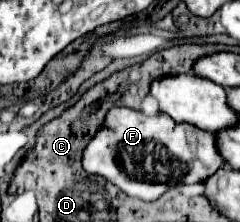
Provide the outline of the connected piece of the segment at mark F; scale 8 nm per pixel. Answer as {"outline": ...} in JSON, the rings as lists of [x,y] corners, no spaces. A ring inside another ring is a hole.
{"outline":[[[113,107],[107,113],[103,129],[89,141],[83,155],[87,173],[103,175],[129,197],[143,201],[155,201],[175,185],[205,183],[223,165],[215,133],[175,123],[169,115],[147,117],[127,107]]]}

